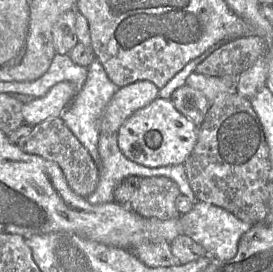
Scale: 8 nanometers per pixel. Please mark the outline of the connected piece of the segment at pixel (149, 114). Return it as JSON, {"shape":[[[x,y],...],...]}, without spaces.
{"shape":[[[157,97],[147,106],[131,114],[117,132],[120,151],[130,160],[156,168],[184,164],[198,138],[199,126],[180,113],[170,101]]]}

